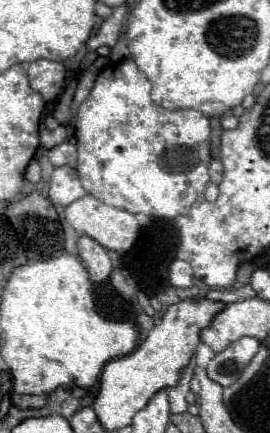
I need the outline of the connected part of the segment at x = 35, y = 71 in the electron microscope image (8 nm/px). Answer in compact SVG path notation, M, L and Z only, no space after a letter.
M40 59L28 65L30 87L42 95L44 101L52 101L60 95L66 79L66 69L62 63Z

